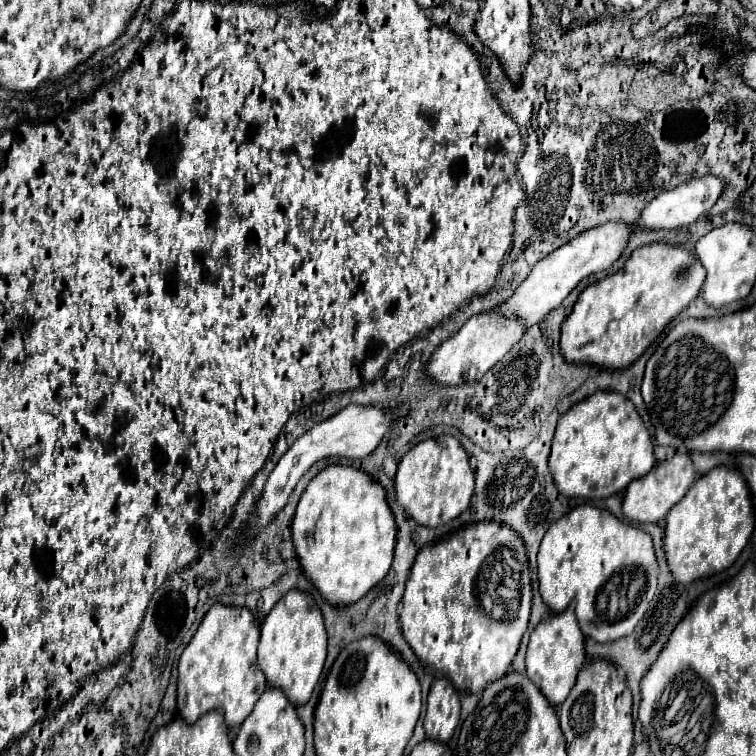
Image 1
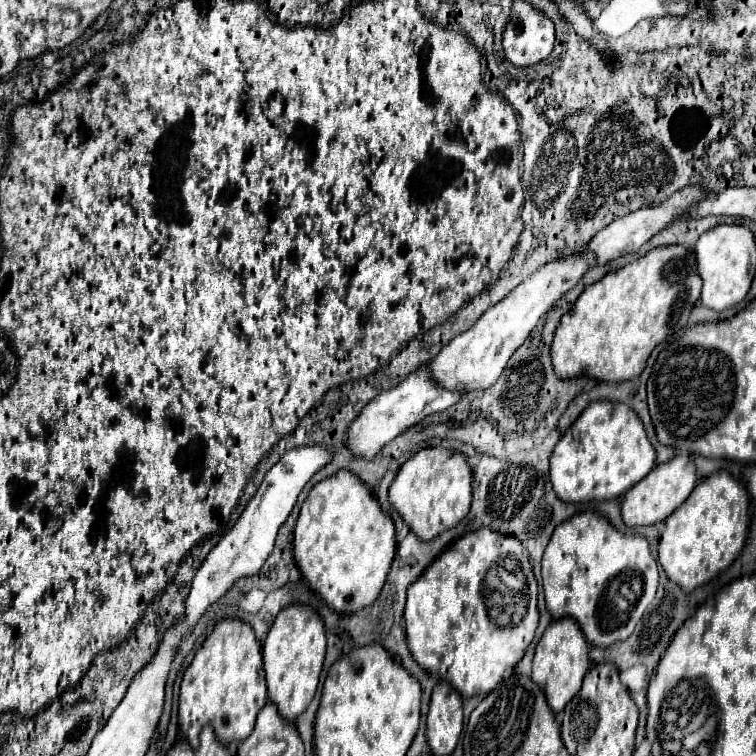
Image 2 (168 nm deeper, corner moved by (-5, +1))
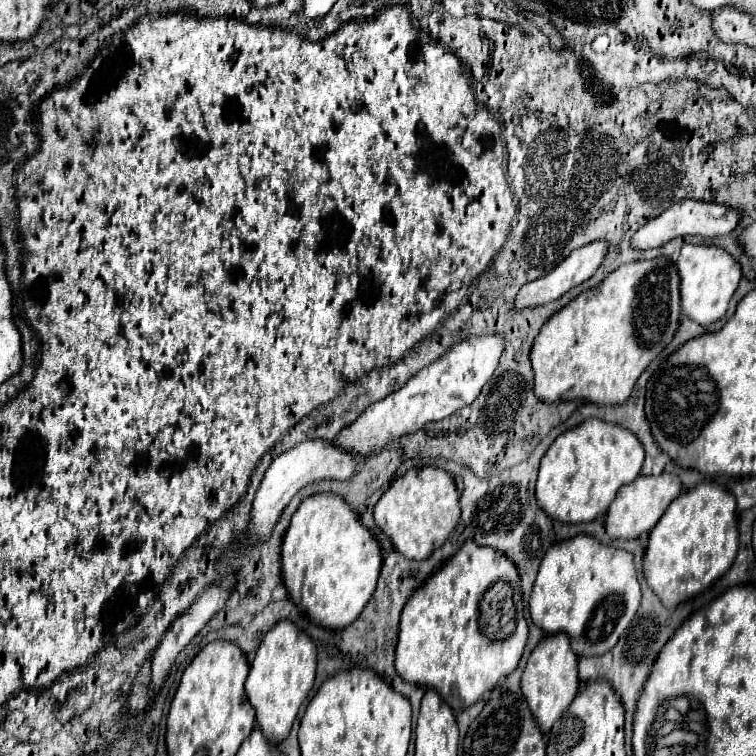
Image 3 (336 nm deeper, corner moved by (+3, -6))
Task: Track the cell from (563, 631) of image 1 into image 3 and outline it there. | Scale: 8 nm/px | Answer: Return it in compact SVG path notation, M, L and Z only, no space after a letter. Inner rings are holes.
M565 633L543 637L531 651L521 677L521 691L541 731L549 731L553 727L553 723L561 717L561 711L565 711L565 707L569 707L569 703L573 701L577 689L579 689L577 655L569 647L569 637Z

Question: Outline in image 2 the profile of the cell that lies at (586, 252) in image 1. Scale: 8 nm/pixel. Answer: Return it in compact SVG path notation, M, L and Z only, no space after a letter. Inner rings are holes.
M571 254L557 262L551 262L539 268L533 276L529 276L523 284L519 284L509 296L489 308L473 326L471 330L459 334L449 344L441 348L441 352L429 362L431 380L437 380L439 386L447 390L457 390L461 394L469 394L473 390L485 390L497 382L501 376L507 360L513 352L525 342L531 330L537 326L539 318L553 308L553 304L571 290L581 276L591 268L593 256L591 254Z

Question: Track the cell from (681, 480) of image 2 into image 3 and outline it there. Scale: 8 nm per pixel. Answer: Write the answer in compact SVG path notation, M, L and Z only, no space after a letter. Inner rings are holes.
M661 473L657 477L639 475L633 483L627 483L625 487L621 487L617 497L613 499L613 503L607 511L607 521L605 521L607 533L613 539L637 539L643 533L649 533L657 525L657 521L661 519L661 515L665 513L669 503L679 497L681 489L683 489L681 479L673 473Z

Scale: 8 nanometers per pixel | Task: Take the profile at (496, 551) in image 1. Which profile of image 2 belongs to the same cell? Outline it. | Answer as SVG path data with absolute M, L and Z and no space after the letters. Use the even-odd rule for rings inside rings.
M481 528L455 540L407 590L405 632L415 662L453 684L463 698L491 692L503 674L523 658L539 624L537 580L523 544L507 534Z

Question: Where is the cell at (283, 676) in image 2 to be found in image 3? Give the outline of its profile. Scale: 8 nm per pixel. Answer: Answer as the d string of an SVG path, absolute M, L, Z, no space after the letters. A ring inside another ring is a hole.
M289 619L279 621L263 637L257 655L251 663L251 671L245 681L245 691L249 703L255 707L259 729L273 743L281 743L289 735L297 711L313 687L315 667L317 667L317 649L311 637L297 625L293 625L293 621Z

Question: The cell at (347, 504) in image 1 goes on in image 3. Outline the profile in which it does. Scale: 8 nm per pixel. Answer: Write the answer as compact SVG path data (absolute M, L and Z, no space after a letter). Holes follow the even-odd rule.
M317 493L301 501L295 511L281 551L283 581L293 599L307 615L329 629L353 623L371 599L383 565L381 547L359 515L333 493Z

